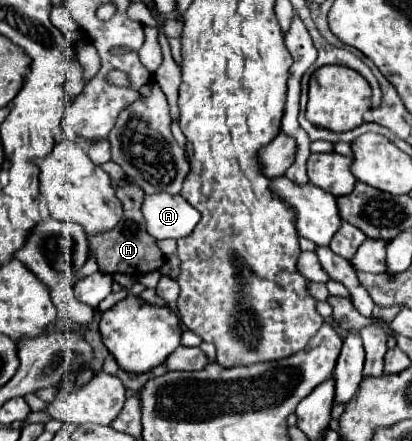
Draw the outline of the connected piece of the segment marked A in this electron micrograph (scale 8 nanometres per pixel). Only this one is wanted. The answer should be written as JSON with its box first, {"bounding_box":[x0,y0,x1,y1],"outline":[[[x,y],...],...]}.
{"bounding_box":[142,192,200,240],"outline":[[[166,192],[146,194],[142,214],[148,224],[148,234],[156,240],[188,236],[200,220],[200,214],[182,196]]]}

